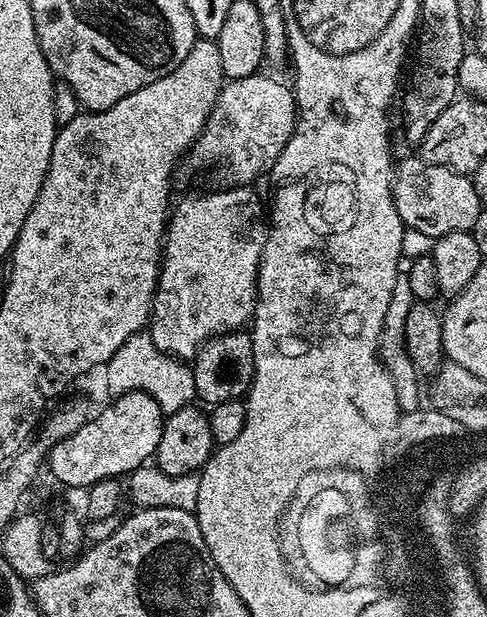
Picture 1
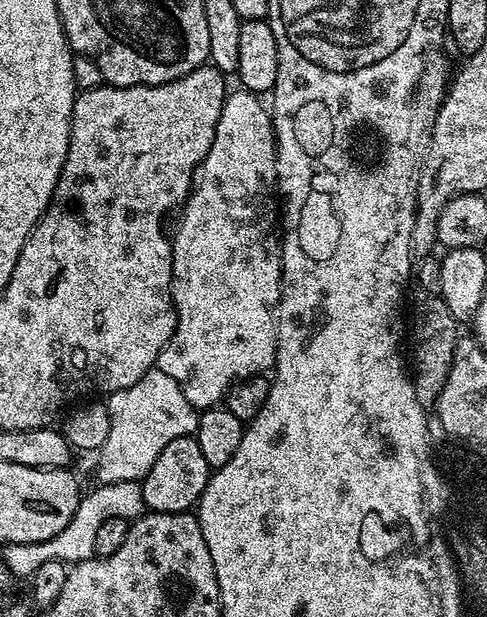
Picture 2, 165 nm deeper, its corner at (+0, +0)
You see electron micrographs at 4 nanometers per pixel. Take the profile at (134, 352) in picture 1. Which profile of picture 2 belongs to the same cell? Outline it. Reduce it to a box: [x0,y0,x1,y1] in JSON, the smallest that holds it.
[96,368,199,484]

